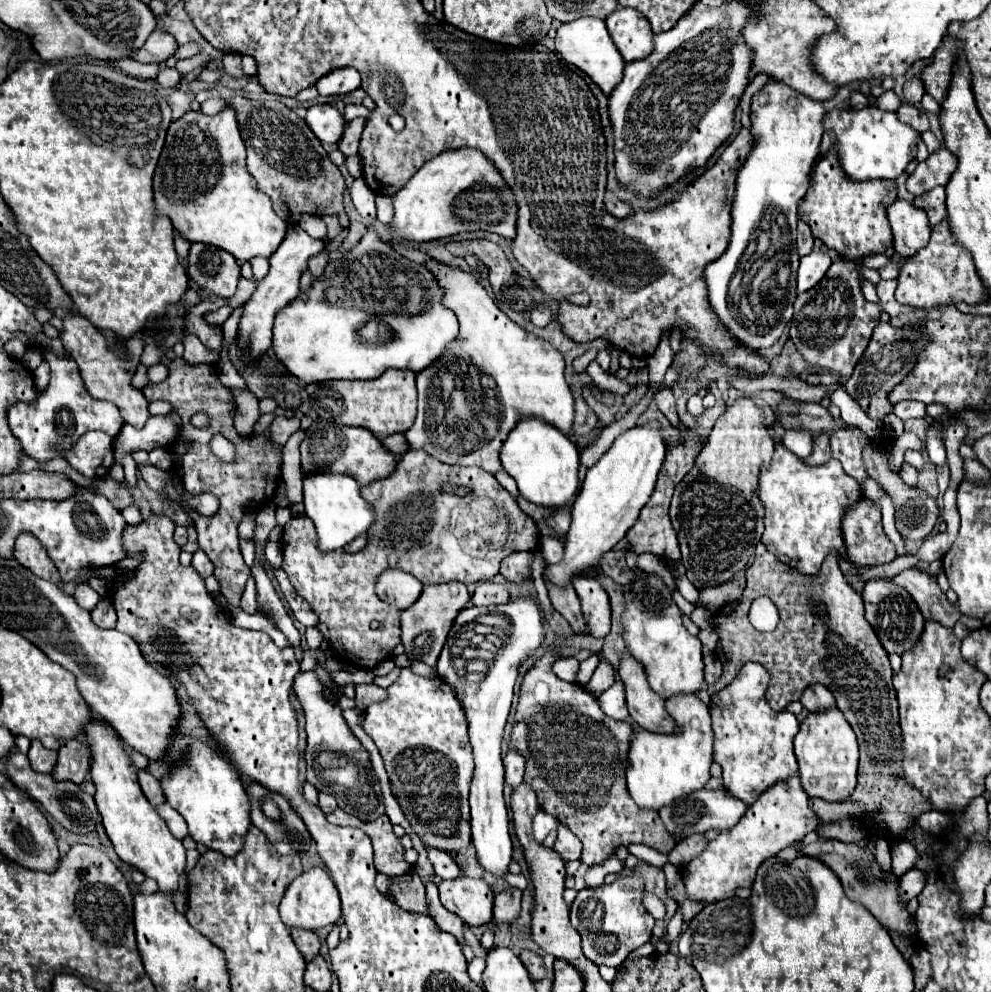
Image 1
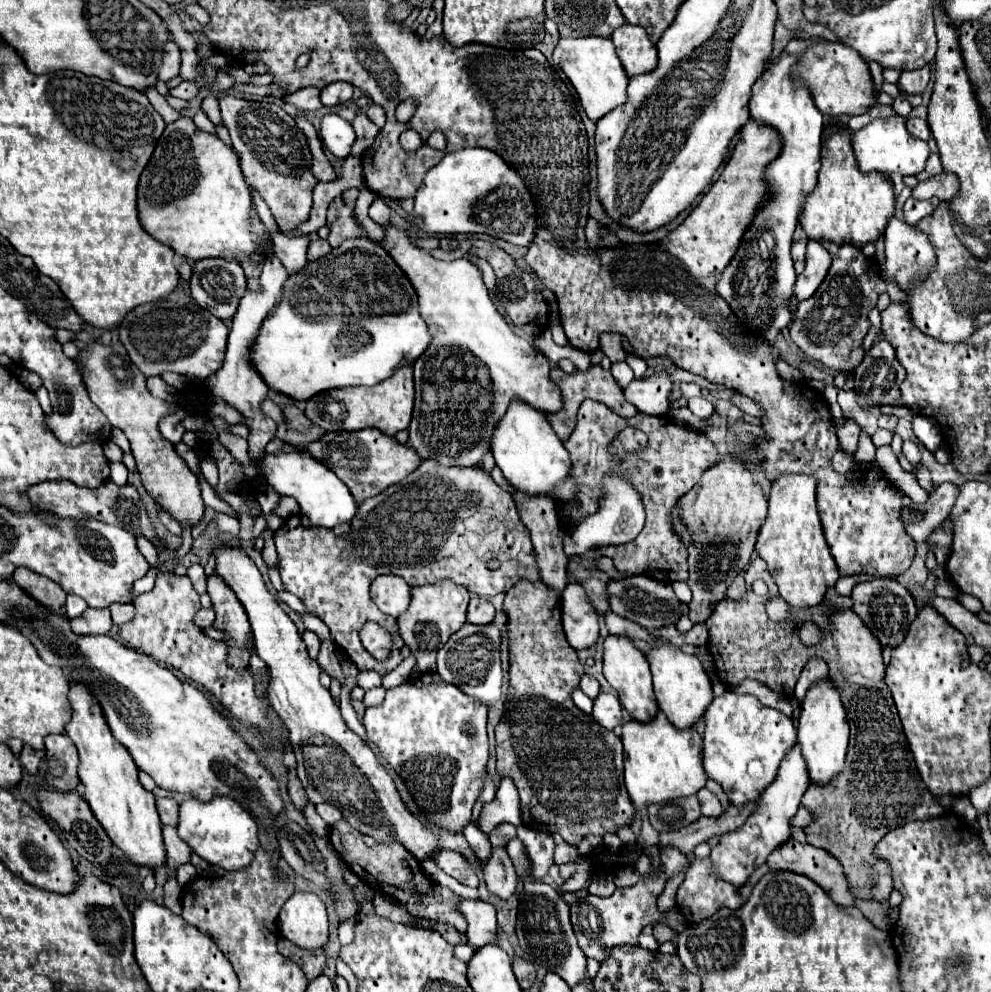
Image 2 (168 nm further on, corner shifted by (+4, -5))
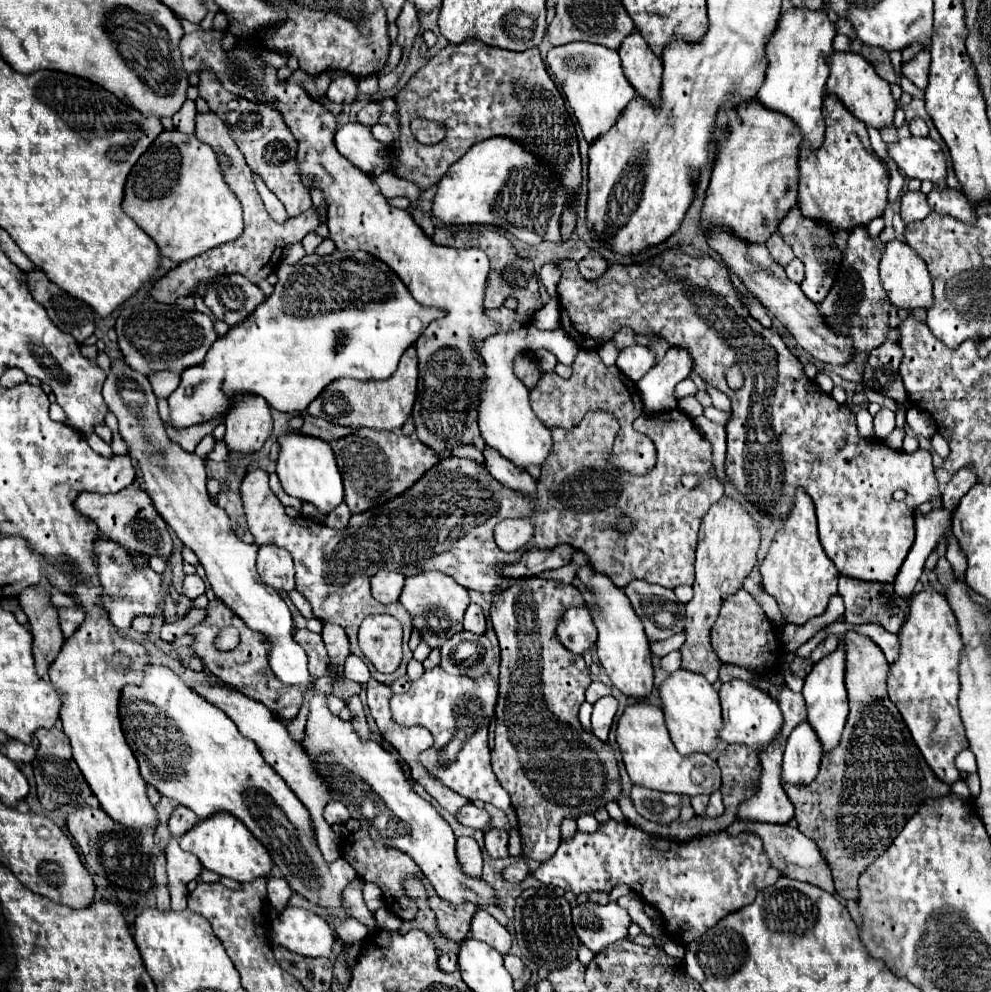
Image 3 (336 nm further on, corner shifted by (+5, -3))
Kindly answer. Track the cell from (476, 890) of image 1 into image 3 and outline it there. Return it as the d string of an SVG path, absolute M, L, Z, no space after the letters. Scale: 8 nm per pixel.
M485 909L475 911L473 923L471 923L471 937L491 945L501 955L507 955L511 949L511 933L501 923L497 923L497 919L491 917Z

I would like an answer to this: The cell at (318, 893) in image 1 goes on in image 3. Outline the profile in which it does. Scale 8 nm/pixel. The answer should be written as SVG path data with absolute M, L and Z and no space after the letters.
M285 907L279 925L277 919L271 923L271 941L303 957L331 957L335 935L327 921L313 911Z

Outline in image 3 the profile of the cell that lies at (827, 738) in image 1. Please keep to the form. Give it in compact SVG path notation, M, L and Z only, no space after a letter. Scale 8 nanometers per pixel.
M839 643L839 647L827 655L823 661L819 661L813 671L807 675L805 679L805 687L803 687L803 697L807 701L807 711L809 717L807 721L811 723L811 727L815 729L815 733L821 739L823 751L831 751L833 747L839 745L845 721L847 721L847 691L845 691L845 651L843 651L843 643Z

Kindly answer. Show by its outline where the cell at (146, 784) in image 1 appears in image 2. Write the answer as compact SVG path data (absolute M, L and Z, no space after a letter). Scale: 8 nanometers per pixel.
M156 797L156 809L164 825L176 825L178 821L178 803L170 797Z

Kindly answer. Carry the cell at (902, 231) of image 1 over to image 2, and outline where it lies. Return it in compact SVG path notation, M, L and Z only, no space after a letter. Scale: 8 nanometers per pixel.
M896 217L888 221L886 233L886 273L902 289L910 285L912 279L920 279L934 265L934 247L914 225L908 225Z

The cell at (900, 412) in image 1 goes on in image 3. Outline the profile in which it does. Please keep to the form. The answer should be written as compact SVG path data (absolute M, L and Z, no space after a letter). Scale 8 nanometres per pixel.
M881 407L881 411L875 415L875 437L885 439L895 429L895 413L887 407Z

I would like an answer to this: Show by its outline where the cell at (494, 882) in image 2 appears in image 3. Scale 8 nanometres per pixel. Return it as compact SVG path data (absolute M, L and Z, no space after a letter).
M491 827L485 833L485 849L491 857L509 857L509 831Z

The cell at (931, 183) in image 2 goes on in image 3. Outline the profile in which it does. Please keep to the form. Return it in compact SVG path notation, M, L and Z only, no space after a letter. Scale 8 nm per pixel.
M933 187L933 191L927 195L927 201L933 211L957 217L957 221L975 225L975 207L967 201L967 197L957 189L939 189Z

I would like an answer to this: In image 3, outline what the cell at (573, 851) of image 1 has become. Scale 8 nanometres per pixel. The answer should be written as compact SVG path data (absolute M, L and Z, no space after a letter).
M519 857L517 863L503 869L503 877L509 883L521 883L527 877L527 873L529 873L529 869L527 869L527 859L525 857Z

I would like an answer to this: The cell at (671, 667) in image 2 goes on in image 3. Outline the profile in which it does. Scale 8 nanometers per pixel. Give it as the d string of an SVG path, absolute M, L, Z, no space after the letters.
M685 669L671 673L669 679L665 679L665 683L661 685L661 701L667 729L681 755L687 757L691 753L711 753L717 749L719 729L723 729L721 705L717 691L711 683L707 683L705 677Z

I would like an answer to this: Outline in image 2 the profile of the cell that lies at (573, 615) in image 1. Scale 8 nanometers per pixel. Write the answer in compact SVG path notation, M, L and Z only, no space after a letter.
M514 491L512 497L514 497L516 505L518 505L522 523L532 533L532 543L534 543L534 551L536 551L536 563L538 563L538 569L540 569L540 581L546 587L550 587L550 589L554 589L556 593L562 595L564 587L568 585L568 579L566 579L566 563L568 563L568 559L564 555L564 549L562 549L564 531L560 529L558 519L556 519L556 503L554 503L554 499L546 497L546 495L532 497L532 495L524 495L520 491Z

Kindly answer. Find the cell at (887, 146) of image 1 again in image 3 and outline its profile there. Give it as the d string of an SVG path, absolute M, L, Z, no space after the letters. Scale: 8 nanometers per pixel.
M907 137L889 145L889 155L895 159L901 173L911 179L931 181L933 185L947 187L945 153L929 137Z

